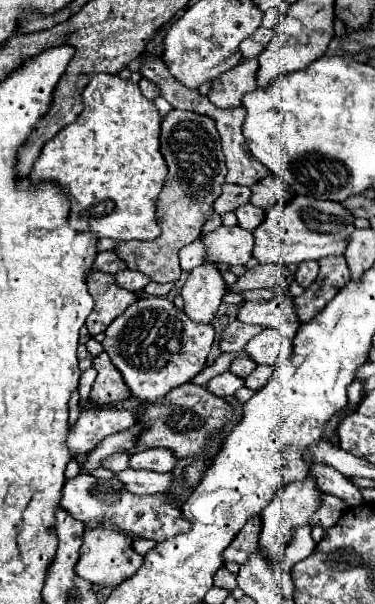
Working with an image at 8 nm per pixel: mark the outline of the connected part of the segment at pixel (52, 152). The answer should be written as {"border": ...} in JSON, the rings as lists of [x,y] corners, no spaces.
{"border":[[[98,74],[82,96],[84,110],[76,122],[62,128],[42,148],[30,170],[30,182],[56,182],[70,200],[70,226],[76,232],[94,232],[112,240],[154,240],[160,230],[156,222],[156,198],[166,178],[166,162],[158,150],[160,114],[154,102],[142,98],[138,84],[114,74]]]}

